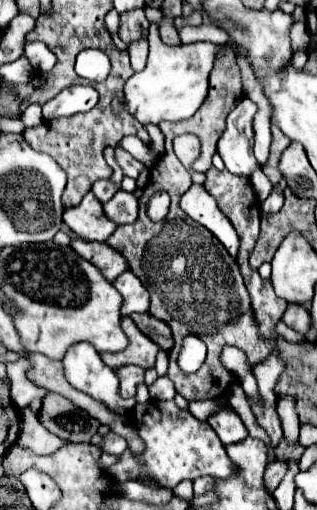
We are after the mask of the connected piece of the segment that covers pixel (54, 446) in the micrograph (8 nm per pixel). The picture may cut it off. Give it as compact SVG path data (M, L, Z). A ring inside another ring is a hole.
M32 401L30 405L26 405L24 409L20 409L20 435L16 445L32 451L34 455L52 455L58 449L62 449L64 445L68 445L70 441L64 441L60 437L56 437L54 433L44 429L38 421L38 401Z

